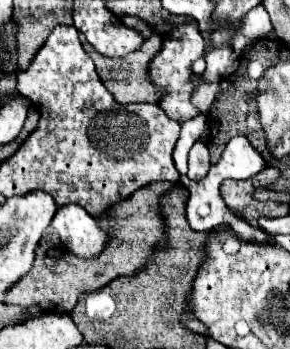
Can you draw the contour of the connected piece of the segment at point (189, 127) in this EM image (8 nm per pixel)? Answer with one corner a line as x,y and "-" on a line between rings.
197,116
197,120
187,120
185,124
181,124
181,134
179,134
179,140
173,150
173,162
181,176
187,174
187,154
189,154
191,146
199,140
201,132
207,128
209,128
207,116

